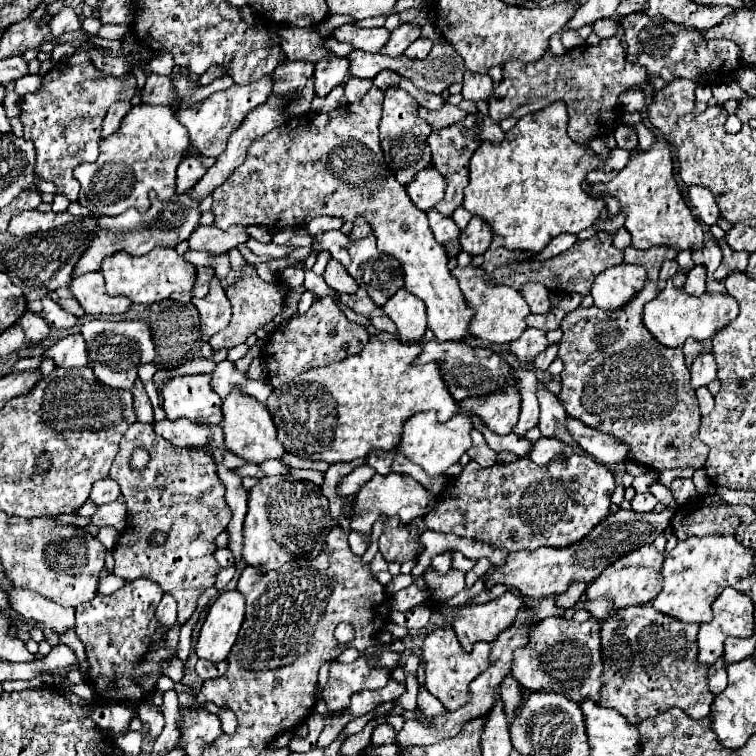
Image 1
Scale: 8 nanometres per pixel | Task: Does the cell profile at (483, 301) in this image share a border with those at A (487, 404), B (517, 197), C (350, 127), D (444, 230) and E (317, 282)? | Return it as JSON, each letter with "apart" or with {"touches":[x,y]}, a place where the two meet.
{"A":"apart","B":"apart","C":{"touches":[465,300]},"D":"apart","E":"apart"}

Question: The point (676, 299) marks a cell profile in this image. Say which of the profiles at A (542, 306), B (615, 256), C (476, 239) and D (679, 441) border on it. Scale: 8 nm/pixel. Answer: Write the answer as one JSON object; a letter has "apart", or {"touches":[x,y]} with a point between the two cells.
{"A":"apart","B":"apart","C":"apart","D":{"touches":[648,329]}}

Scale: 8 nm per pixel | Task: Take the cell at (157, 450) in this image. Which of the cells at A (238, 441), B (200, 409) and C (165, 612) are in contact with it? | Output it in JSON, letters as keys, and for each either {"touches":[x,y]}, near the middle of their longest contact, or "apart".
{"A":"apart","B":"apart","C":{"touches":[176,603]}}

